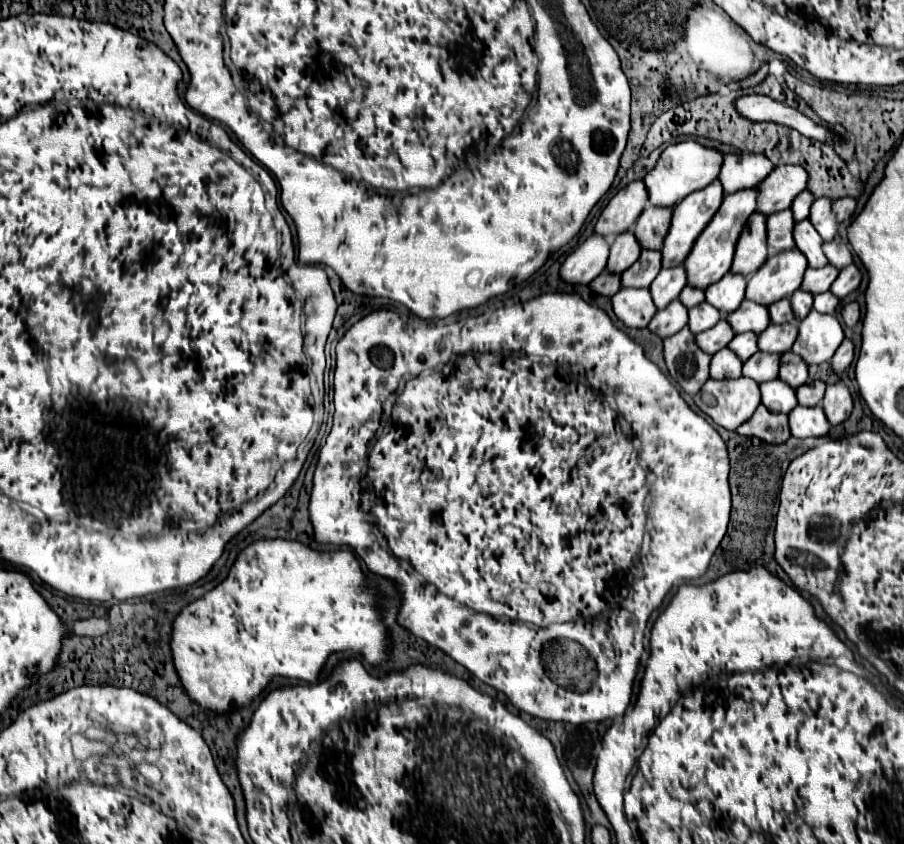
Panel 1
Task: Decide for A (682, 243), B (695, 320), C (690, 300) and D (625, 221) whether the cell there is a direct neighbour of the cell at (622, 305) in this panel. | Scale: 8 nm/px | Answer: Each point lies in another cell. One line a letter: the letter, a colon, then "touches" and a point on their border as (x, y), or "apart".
A: apart
B: apart
C: apart
D: apart

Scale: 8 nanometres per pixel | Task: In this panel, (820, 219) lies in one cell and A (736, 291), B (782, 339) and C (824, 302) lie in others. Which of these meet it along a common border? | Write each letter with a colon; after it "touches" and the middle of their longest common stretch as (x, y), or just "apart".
A: apart
B: apart
C: apart

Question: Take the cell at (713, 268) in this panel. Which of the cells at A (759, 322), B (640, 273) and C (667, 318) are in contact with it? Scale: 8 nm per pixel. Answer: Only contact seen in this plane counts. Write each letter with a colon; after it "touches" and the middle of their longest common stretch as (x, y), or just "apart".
A: apart
B: apart
C: apart

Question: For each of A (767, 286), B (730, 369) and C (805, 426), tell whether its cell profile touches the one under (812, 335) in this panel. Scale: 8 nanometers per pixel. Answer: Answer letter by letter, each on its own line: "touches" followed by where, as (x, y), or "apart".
A: apart
B: apart
C: apart

